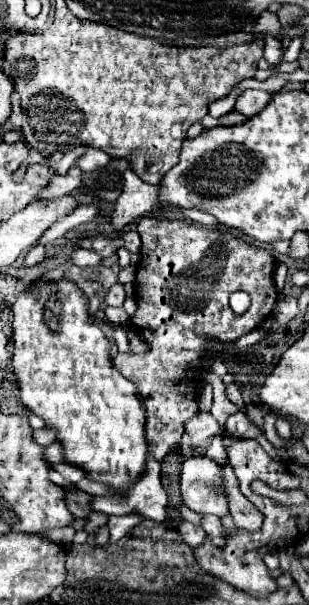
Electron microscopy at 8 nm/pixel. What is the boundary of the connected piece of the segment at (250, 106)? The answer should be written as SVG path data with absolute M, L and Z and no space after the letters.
M244 91L238 99L236 99L236 111L240 111L246 117L252 117L256 113L260 113L260 109L264 109L270 101L270 93L268 91Z

